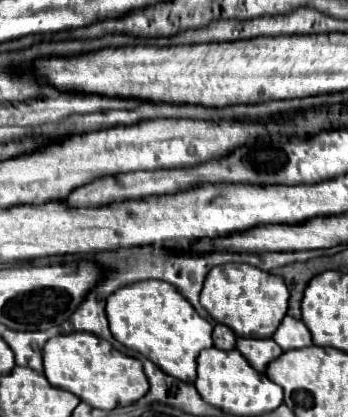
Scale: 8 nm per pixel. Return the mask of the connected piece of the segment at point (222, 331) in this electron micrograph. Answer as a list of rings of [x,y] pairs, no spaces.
[[[215,325],[213,341],[215,341],[215,347],[219,347],[223,351],[229,351],[229,349],[235,349],[237,335],[227,325]]]

